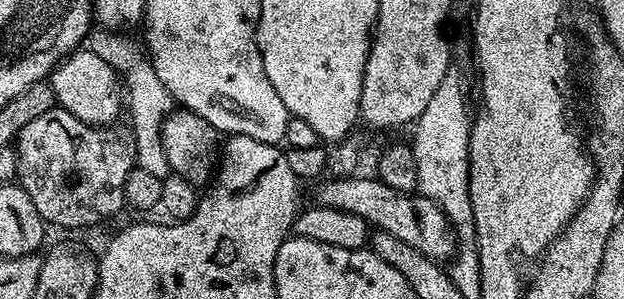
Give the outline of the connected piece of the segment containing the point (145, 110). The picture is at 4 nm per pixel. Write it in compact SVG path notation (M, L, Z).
M98 28L93 31L89 35L88 38L88 49L90 49L96 56L100 56L100 60L104 60L104 64L108 64L111 68L118 73L118 77L120 79L121 85L124 87L124 102L128 107L128 114L130 110L130 119L128 119L128 125L131 130L134 131L134 139L136 140L136 165L140 168L145 168L147 172L153 172L154 175L160 176L161 178L167 178L169 174L172 173L170 165L168 164L168 156L162 150L162 125L166 122L166 118L172 111L175 109L176 103L174 101L173 96L168 92L168 88L164 88L164 83L160 81L160 76L156 76L156 68L152 65L149 60L149 57L144 53L143 47L141 45L138 46L133 42L130 38L125 38L125 33L122 32L111 32L105 28Z

